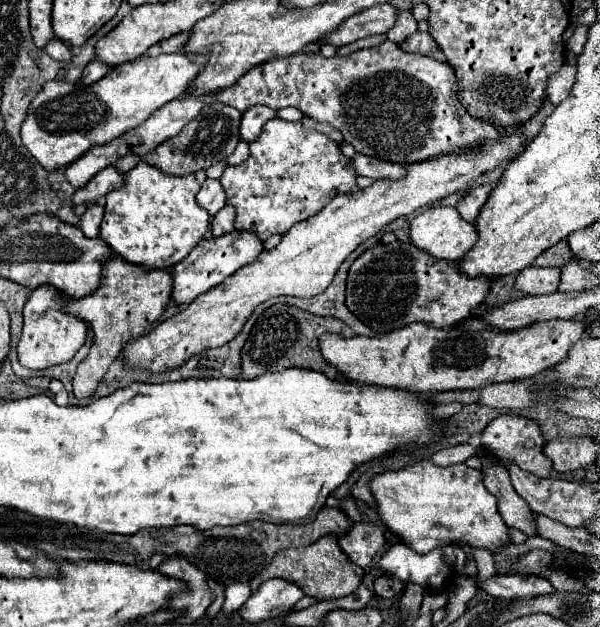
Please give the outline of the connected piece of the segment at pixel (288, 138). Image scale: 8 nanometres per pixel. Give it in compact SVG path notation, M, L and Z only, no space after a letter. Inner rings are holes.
M280 118L262 126L260 136L250 142L250 156L238 166L226 166L220 178L228 204L236 208L236 230L254 232L260 240L272 234L284 234L292 224L302 222L320 212L334 196L352 192L356 184L356 172L350 168L350 158L340 152L340 146L318 130L304 128L302 122L286 122Z

